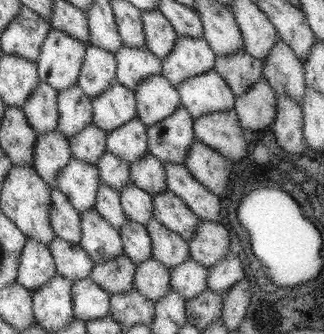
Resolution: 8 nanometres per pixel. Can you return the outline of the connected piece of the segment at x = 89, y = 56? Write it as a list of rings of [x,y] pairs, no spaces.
[[[90,44],[80,69],[78,86],[90,99],[98,97],[116,81],[117,60],[114,53]]]

